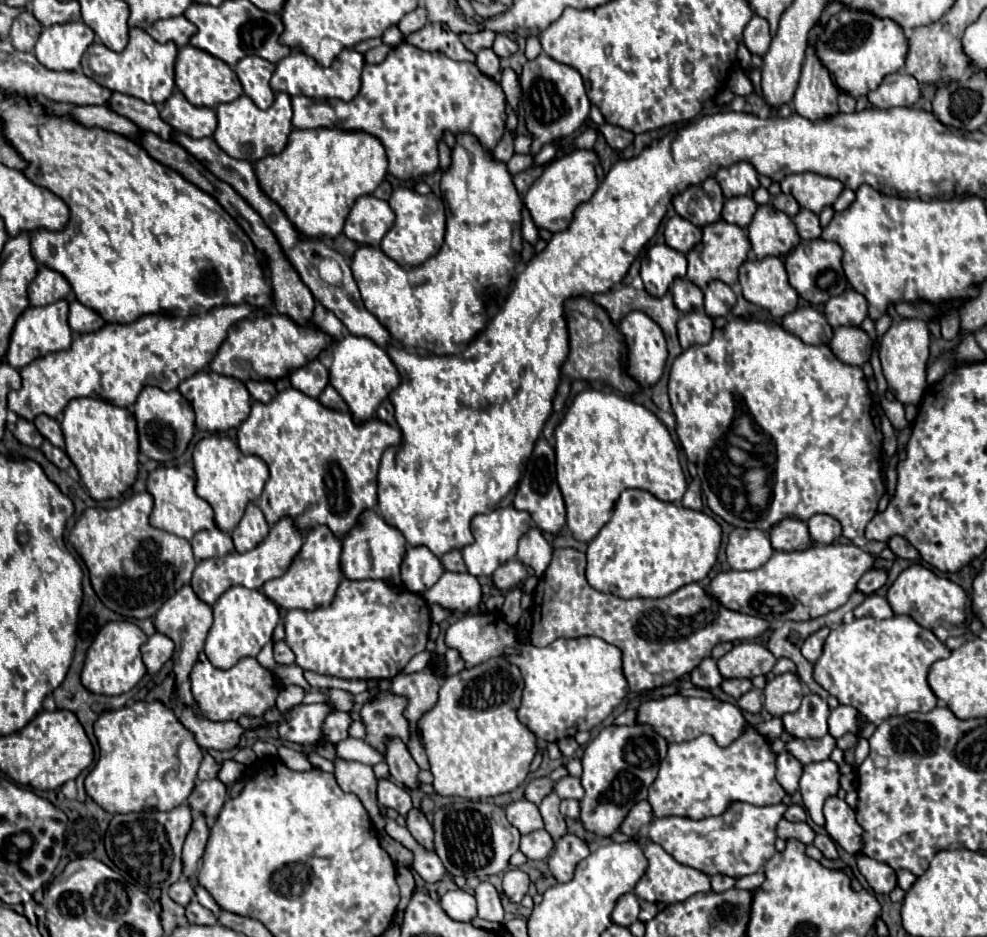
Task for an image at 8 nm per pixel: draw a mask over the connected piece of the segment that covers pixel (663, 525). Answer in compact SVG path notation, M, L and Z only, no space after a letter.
M626 489L616 503L612 519L588 543L586 579L596 591L610 593L620 599L634 599L634 597L660 599L674 593L682 585L704 579L712 569L712 565L716 563L720 539L722 539L720 525L702 511L692 511L676 503L664 503L656 499L652 493L642 489Z

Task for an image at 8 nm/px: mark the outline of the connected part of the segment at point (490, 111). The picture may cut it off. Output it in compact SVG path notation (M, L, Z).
M400 43L390 49L384 63L364 67L362 89L352 101L292 97L292 125L296 129L340 127L368 131L384 143L388 171L398 179L414 181L438 169L438 141L444 129L454 135L472 131L484 147L496 147L506 125L504 103L502 87L480 73L474 63L452 61L442 51L430 53Z

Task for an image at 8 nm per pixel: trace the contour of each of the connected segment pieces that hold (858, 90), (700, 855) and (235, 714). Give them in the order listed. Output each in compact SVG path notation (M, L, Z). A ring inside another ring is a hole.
M842 9L838 15L830 17L826 29L820 33L816 53L828 67L836 87L852 97L860 97L874 91L884 75L896 73L904 67L908 39L902 27L892 19L876 17L870 11Z
M734 801L722 815L706 817L700 821L688 817L654 819L648 827L648 837L666 853L670 853L678 863L694 867L708 877L728 875L732 879L740 879L744 875L758 873L764 863L776 853L776 823L782 819L784 811L784 803L756 807L750 803Z
M252 657L240 659L240 663L236 663L226 671L216 669L210 661L198 661L192 667L192 673L188 679L192 687L192 697L200 715L212 721L220 721L220 719L238 721L238 717L242 715L262 717L264 711L276 703L276 695L278 695L278 685L274 675Z

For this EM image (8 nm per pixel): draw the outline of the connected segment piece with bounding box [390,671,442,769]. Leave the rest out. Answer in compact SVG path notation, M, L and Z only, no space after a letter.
M418 671L410 675L398 675L392 681L390 691L394 695L406 697L408 705L404 709L404 719L408 721L410 727L410 737L408 737L408 749L418 763L420 769L428 769L428 757L424 755L424 749L420 745L418 737L418 721L424 713L428 713L438 699L438 689L442 685L442 679L430 671Z

